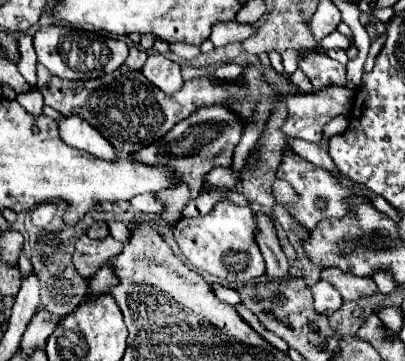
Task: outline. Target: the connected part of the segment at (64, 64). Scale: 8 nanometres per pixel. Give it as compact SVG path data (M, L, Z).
M54 25L36 31L34 49L38 55L38 63L42 63L52 75L70 81L88 81L108 75L118 67L122 67L128 57L128 45L120 39L110 39L84 29L68 29Z

